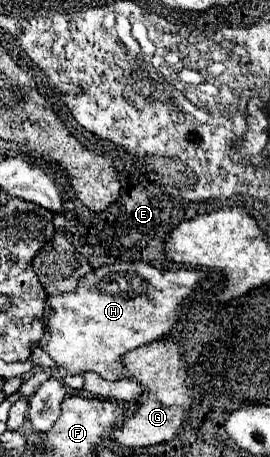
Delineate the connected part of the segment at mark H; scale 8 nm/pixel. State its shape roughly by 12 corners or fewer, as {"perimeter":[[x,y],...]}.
{"perimeter":[[101,266],[47,296],[37,342],[69,374],[125,378],[203,278]]}

